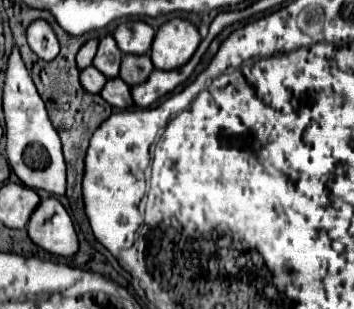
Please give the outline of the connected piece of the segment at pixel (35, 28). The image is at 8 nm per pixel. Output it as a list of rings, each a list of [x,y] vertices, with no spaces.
[[[37,18],[35,22],[29,24],[27,42],[41,60],[53,60],[59,54],[59,40],[57,40],[51,24],[43,18]]]

